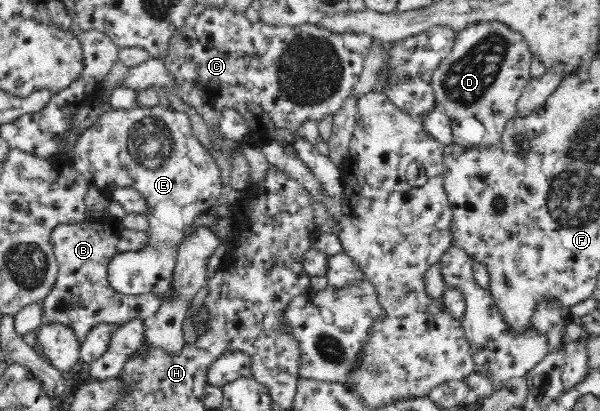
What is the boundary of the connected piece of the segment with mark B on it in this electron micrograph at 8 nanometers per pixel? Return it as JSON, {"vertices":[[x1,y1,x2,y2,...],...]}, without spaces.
{"vertices":[[110,215,92,219,92,221,84,220,82,223,55,227,51,233,51,242,56,260,58,260,58,279,56,279,57,283,52,292,42,301,43,316,49,324,58,323,70,328,81,344,84,343,87,334,100,323,122,325,133,320,142,320,149,323,155,318,161,305,161,297,153,293,140,296,118,294,110,286,107,279,107,267,117,255,140,251,140,249,146,249,150,245,150,236,147,232,125,228,119,218]]}

